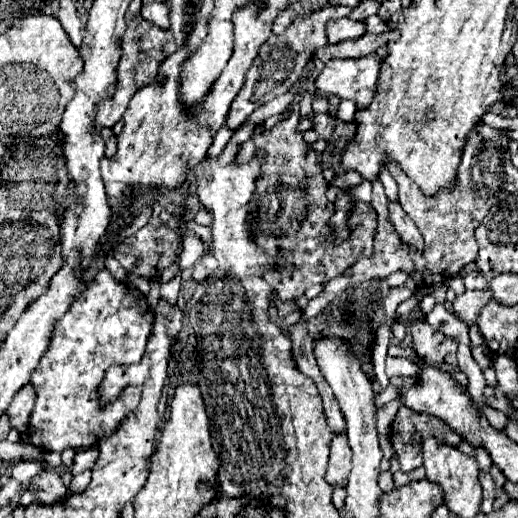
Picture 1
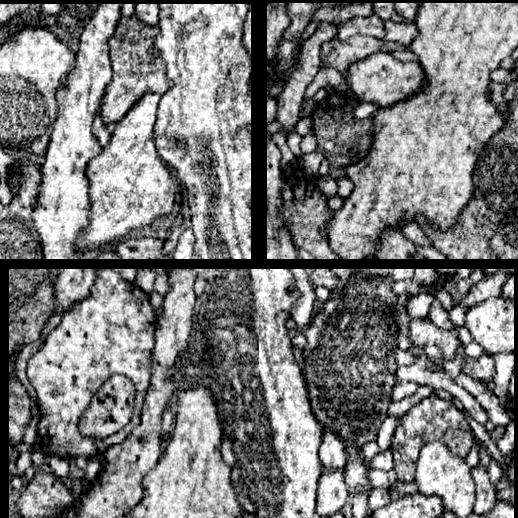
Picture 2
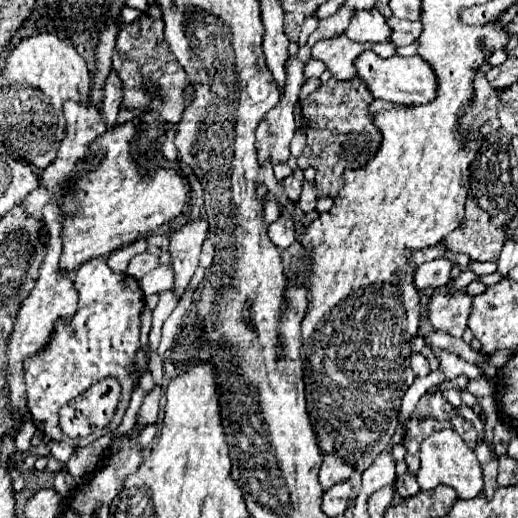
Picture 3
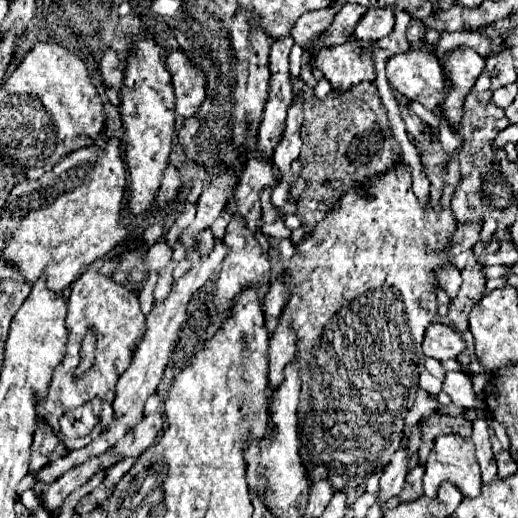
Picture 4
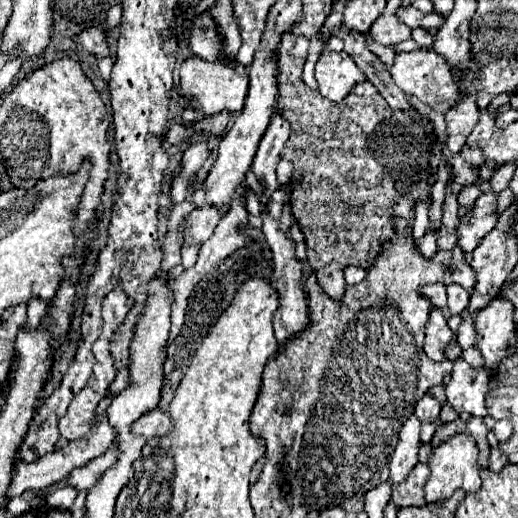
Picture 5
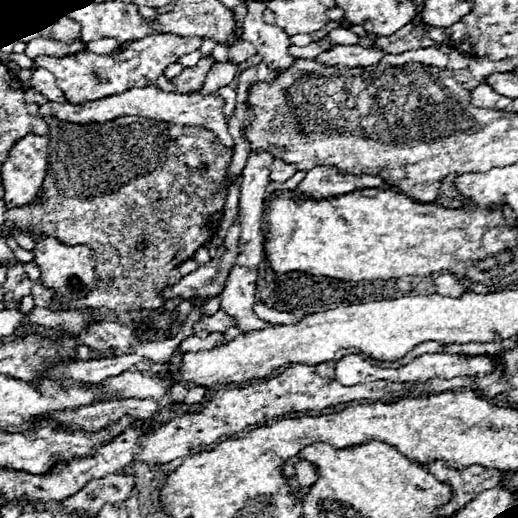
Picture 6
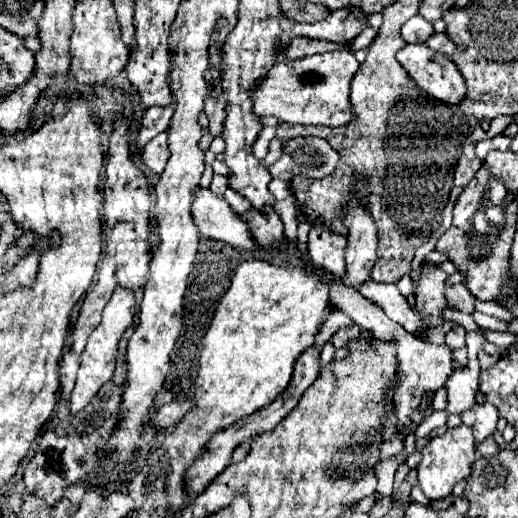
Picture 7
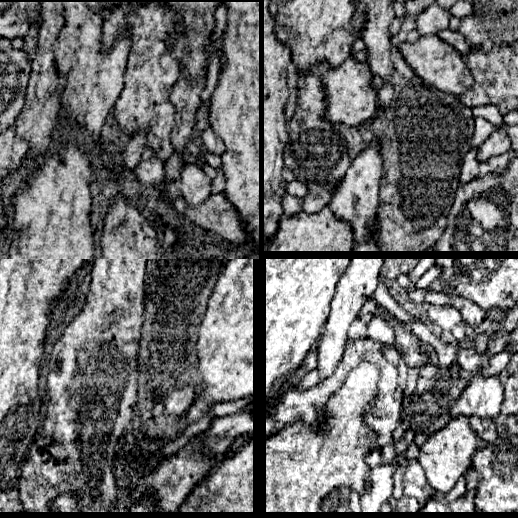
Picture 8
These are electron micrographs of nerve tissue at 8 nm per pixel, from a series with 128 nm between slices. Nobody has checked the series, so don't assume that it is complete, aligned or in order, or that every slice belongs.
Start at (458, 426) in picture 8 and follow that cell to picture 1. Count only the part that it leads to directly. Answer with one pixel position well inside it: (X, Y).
(459, 474)

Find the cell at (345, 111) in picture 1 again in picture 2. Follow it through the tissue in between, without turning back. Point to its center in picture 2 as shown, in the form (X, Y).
(363, 111)

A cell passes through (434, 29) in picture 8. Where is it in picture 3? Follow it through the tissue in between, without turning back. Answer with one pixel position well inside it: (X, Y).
(369, 25)

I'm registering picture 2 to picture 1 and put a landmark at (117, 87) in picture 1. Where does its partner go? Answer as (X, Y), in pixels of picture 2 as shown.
(109, 90)

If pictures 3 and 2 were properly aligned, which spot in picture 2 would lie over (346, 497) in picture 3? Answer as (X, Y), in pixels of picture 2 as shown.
(341, 506)

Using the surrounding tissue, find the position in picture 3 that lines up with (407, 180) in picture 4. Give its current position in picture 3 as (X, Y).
(407, 180)

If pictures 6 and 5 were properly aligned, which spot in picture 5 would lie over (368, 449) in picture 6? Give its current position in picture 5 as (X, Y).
(42, 286)

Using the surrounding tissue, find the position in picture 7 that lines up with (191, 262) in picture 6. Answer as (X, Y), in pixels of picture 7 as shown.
(283, 195)

